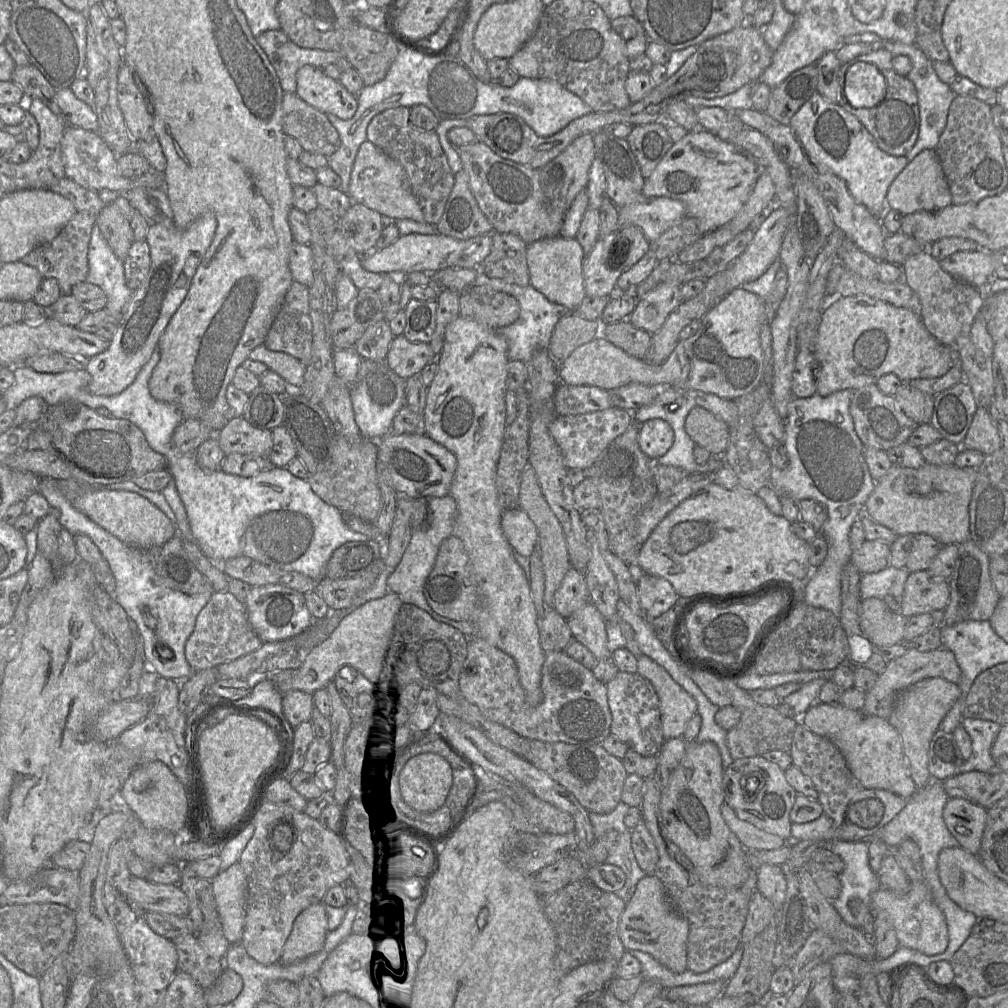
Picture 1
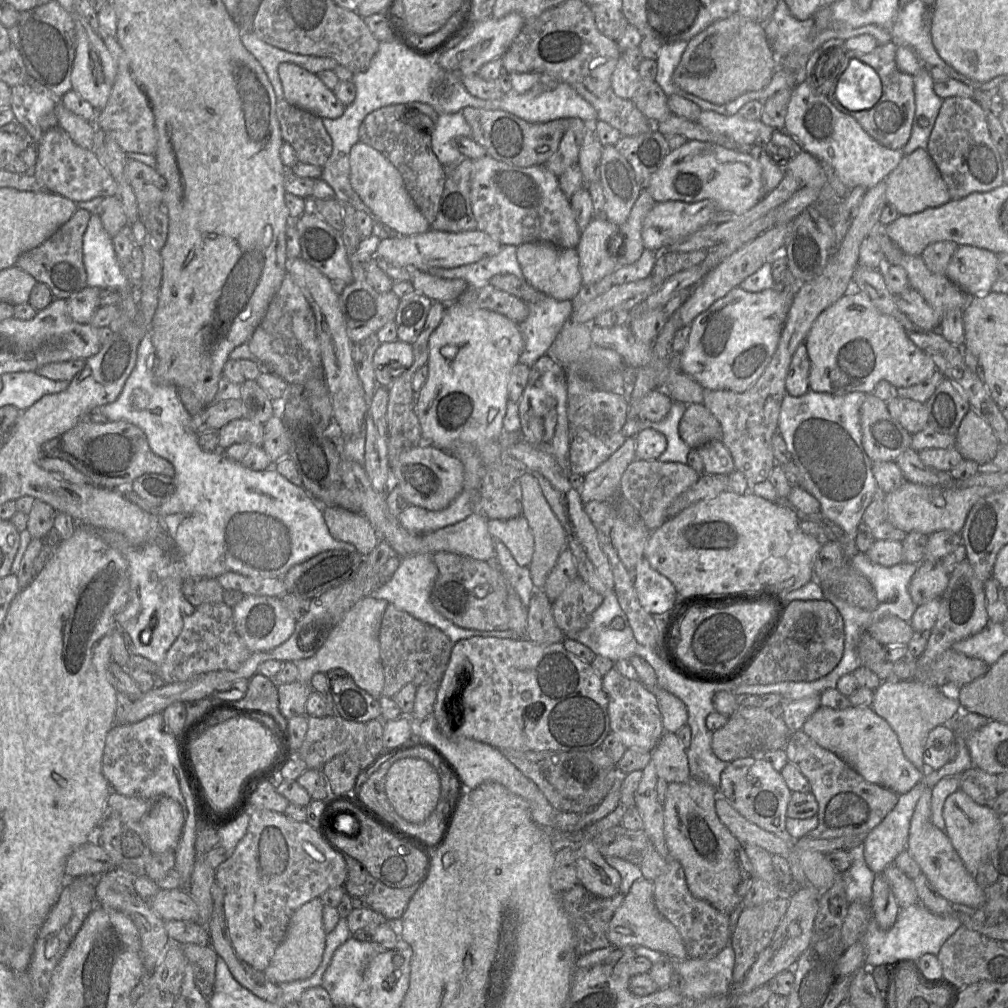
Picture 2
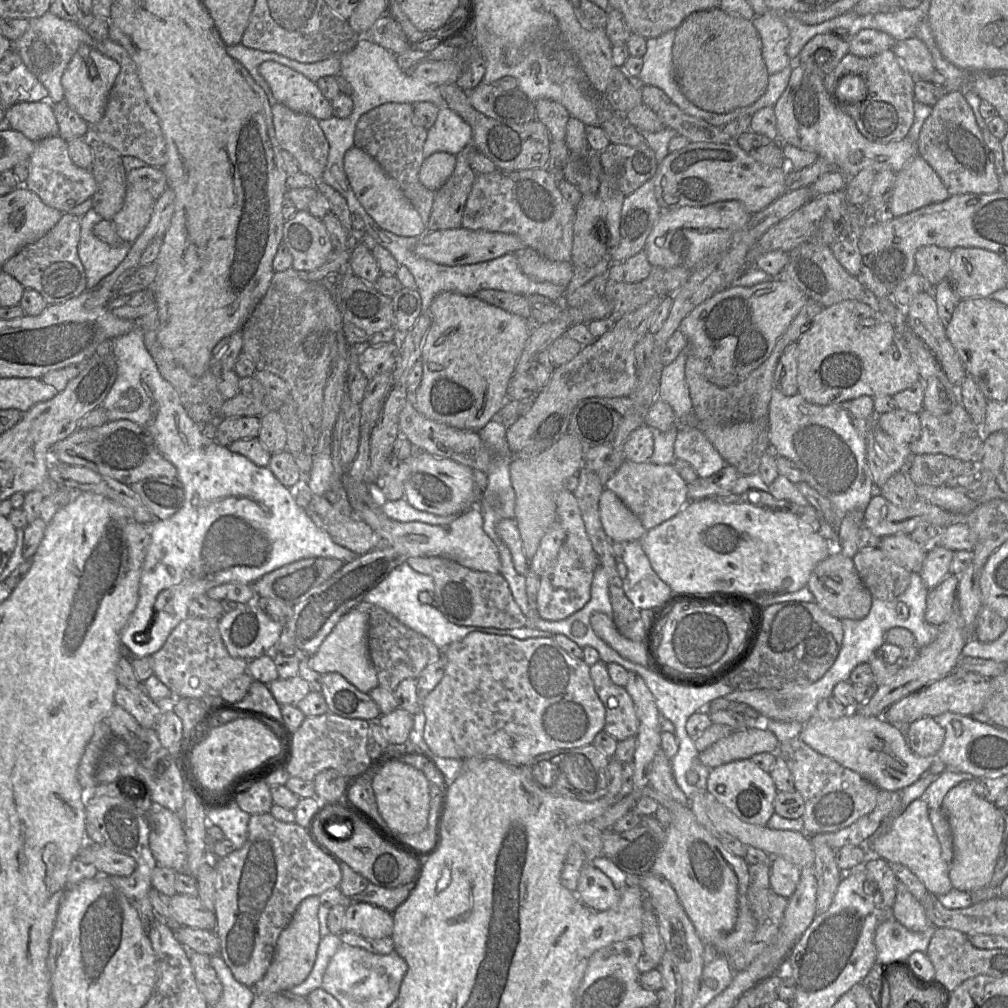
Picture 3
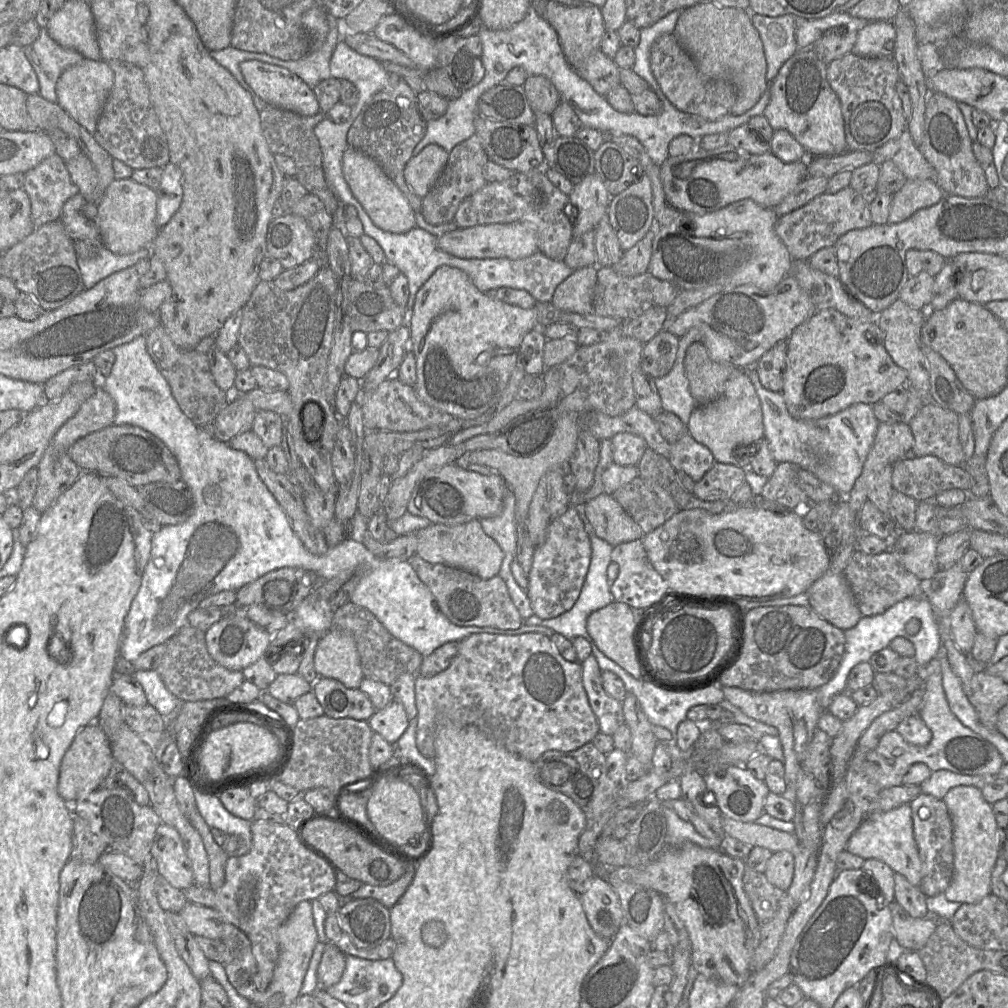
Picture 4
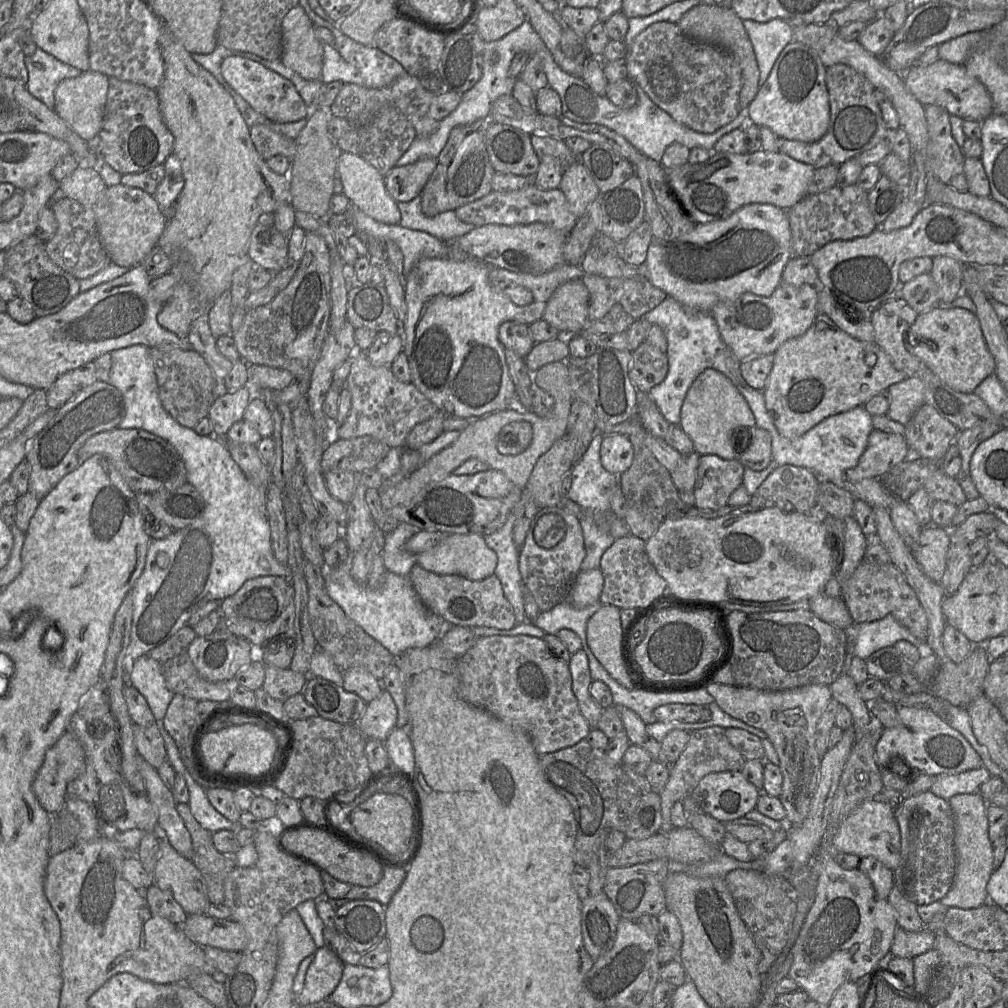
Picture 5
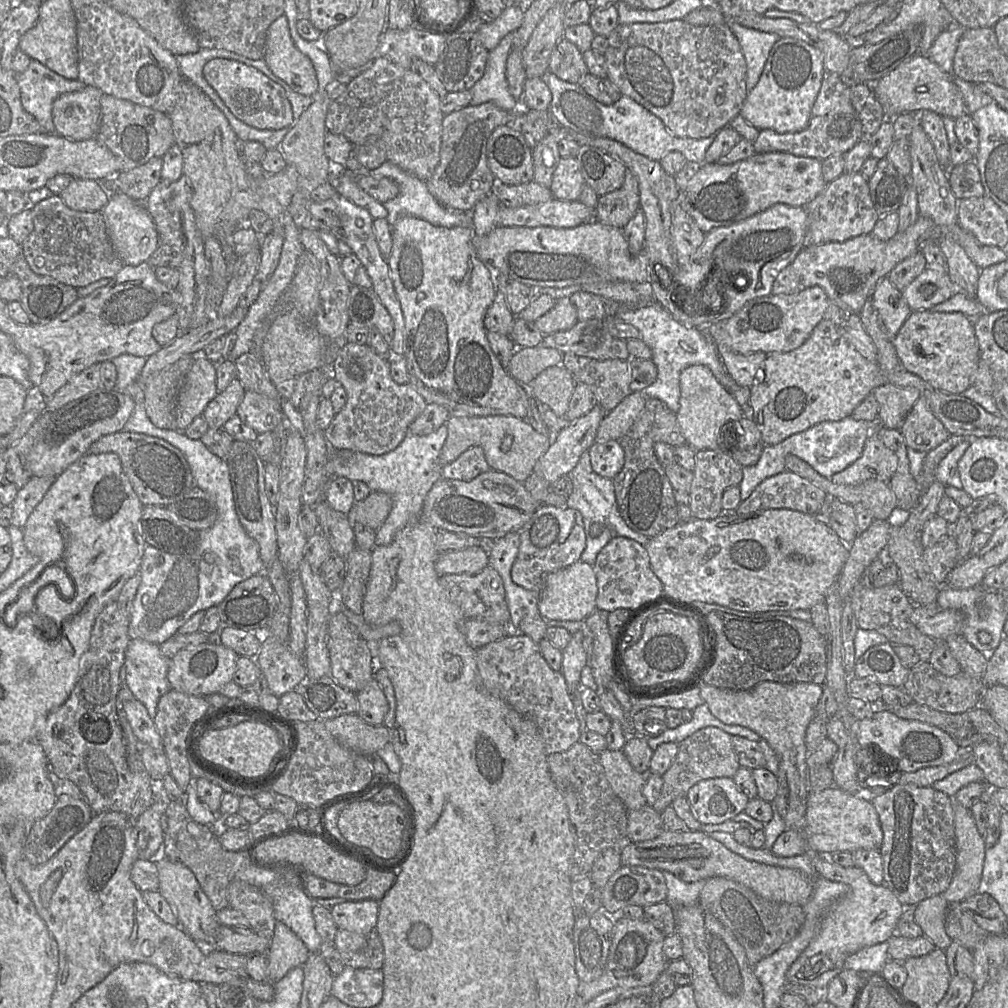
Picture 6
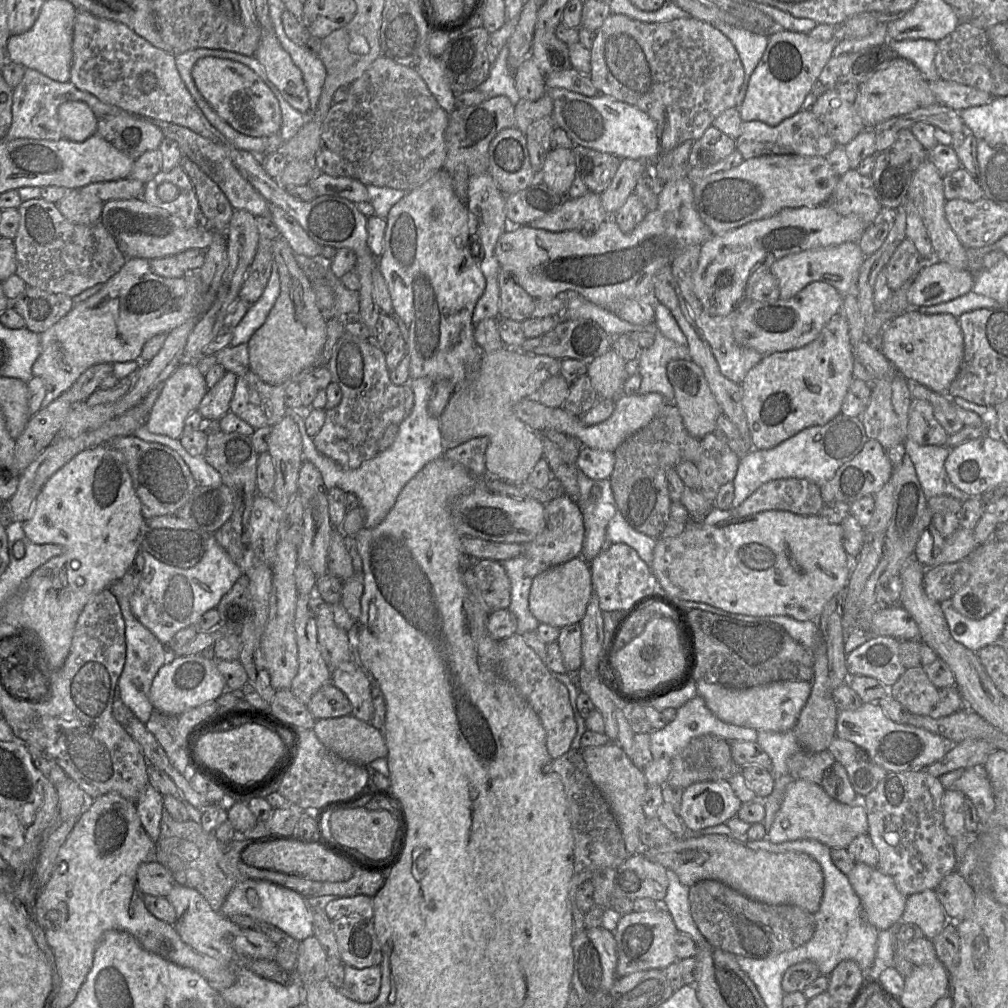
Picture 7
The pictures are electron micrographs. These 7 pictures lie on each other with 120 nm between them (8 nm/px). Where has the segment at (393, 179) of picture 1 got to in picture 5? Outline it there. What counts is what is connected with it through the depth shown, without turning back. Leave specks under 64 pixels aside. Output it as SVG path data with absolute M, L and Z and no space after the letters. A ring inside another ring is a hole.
M342 151L337 171L343 185L343 193L351 203L376 221L391 225L400 224L401 213L398 202L387 192L384 176L375 167L353 153Z

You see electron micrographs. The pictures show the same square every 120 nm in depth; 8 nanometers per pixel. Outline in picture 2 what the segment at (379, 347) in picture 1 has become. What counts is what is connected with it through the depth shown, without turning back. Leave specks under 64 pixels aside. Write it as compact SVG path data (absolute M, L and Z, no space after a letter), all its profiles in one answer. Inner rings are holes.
M376 333L353 344L353 360L365 392L367 409L368 401L378 386L373 369L373 356L380 344Z

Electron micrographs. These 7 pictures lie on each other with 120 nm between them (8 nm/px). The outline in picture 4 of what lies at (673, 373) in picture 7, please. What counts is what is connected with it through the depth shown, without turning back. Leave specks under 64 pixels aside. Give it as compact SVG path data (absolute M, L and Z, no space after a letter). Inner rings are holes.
M744 369L734 370L718 399L706 405L697 405L686 427L697 442L711 450L717 462L733 464L746 471L758 442L764 438L764 424L760 398Z

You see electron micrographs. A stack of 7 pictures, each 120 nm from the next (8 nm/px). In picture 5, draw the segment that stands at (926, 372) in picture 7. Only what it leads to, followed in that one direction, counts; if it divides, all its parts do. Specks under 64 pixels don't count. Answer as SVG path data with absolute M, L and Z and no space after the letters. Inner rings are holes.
M936 305L919 314L915 323L905 333L904 344L906 349L918 357L942 382L962 393L974 393L977 386L995 372L995 360L986 345L980 322L975 313L964 308Z

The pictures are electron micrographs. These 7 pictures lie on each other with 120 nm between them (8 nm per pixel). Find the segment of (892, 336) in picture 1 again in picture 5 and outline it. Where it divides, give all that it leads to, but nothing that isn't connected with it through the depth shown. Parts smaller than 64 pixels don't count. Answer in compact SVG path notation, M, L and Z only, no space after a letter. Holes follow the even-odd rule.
M819 313L802 335L785 341L774 353L774 363L763 394L778 432L787 438L803 435L825 418L863 406L909 375L896 369L876 342L853 338Z

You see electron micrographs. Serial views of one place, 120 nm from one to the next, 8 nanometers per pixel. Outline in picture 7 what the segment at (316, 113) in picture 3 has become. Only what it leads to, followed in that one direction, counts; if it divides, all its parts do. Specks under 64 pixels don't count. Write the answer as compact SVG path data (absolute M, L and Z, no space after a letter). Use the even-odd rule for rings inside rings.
M205 56L194 64L192 77L214 111L238 132L251 137L269 137L280 130L282 116L279 102L248 66L229 59Z

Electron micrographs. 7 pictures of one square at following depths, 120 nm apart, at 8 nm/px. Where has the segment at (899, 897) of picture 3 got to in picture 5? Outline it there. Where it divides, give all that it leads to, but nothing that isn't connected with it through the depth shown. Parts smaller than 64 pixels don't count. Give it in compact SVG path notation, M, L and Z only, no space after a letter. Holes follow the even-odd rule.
M897 926L894 931L890 952L899 958L914 958L934 946L935 934L927 927L917 932L909 932Z

